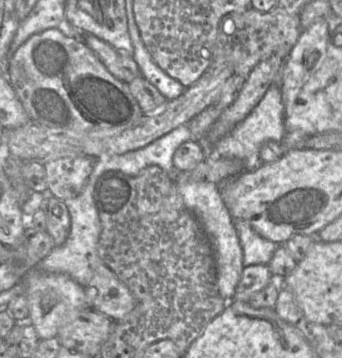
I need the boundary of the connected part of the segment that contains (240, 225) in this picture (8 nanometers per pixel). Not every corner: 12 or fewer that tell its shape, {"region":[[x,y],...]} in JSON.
{"region":[[234,220],[243,266],[267,265],[278,243]]}

